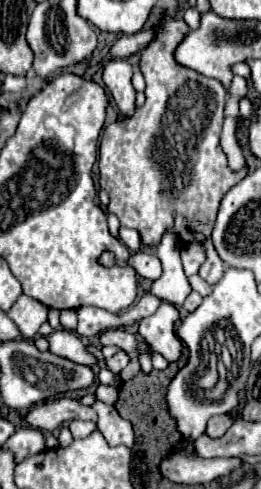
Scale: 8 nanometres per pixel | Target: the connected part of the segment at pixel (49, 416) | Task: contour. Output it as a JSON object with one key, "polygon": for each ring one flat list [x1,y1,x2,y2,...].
{"polygon":[[58,399,32,407,26,419,32,427,38,427,42,431,52,431,72,419,84,419,96,423,96,411,74,399]]}

